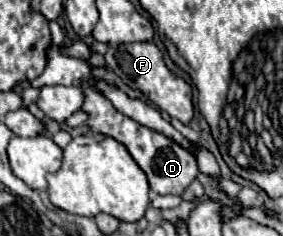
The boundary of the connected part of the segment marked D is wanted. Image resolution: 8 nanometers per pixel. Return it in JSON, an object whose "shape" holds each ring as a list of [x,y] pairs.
{"shape":[[[83,85],[81,89],[85,93],[85,103],[83,103],[81,109],[85,113],[89,113],[87,125],[91,127],[91,131],[109,135],[109,137],[117,139],[119,143],[123,143],[127,147],[127,151],[131,153],[131,157],[137,161],[137,165],[145,171],[149,185],[155,193],[161,193],[161,195],[171,193],[171,195],[181,197],[183,191],[189,187],[189,183],[199,175],[195,155],[191,151],[187,151],[185,147],[181,147],[179,143],[175,143],[173,139],[161,135],[159,131],[153,131],[153,129],[125,117],[123,113],[119,113],[107,97],[103,97],[101,93],[97,93],[93,89],[93,85]]]}

